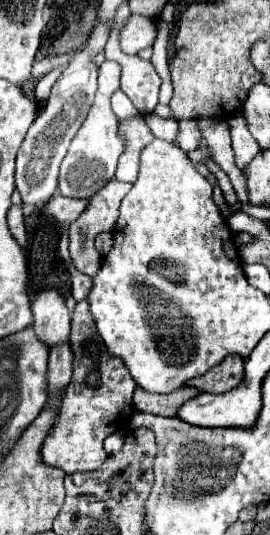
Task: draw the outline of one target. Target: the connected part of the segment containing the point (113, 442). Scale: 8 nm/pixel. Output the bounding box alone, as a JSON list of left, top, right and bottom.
[105,433,125,455]

